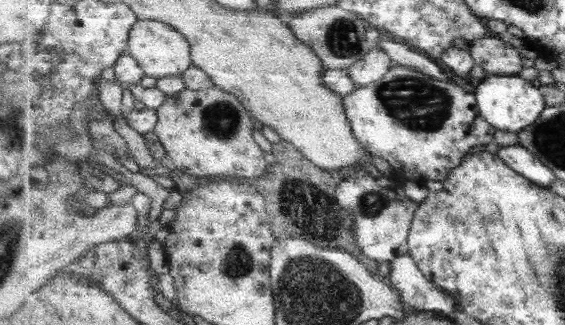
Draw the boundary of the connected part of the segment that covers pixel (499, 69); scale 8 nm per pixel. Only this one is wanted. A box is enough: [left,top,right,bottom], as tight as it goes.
[472,33,524,76]

